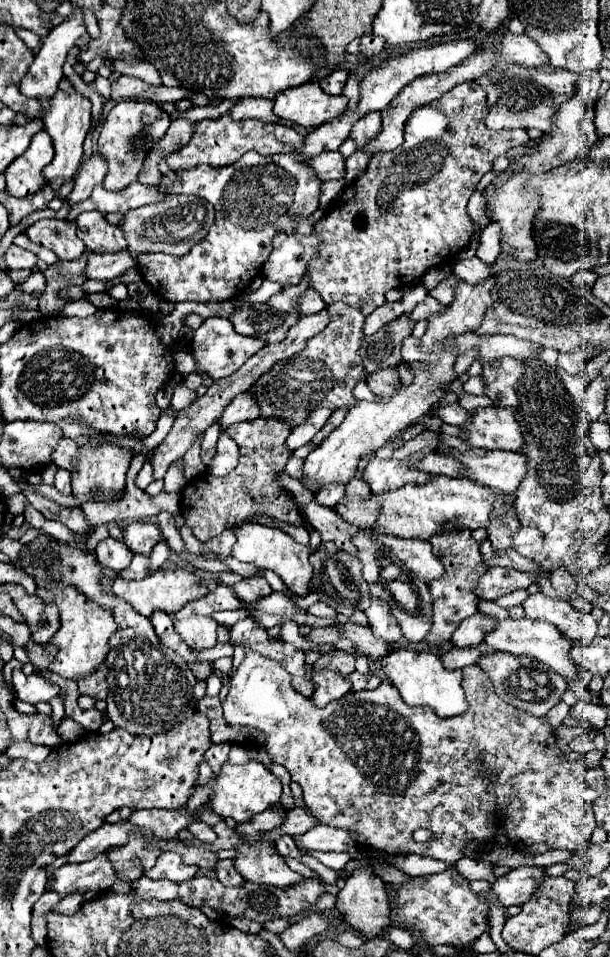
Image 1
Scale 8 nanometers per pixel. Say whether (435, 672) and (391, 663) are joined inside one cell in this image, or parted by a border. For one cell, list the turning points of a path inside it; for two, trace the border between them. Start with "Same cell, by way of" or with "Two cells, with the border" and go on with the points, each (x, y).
Same cell, by way of (413, 671)

